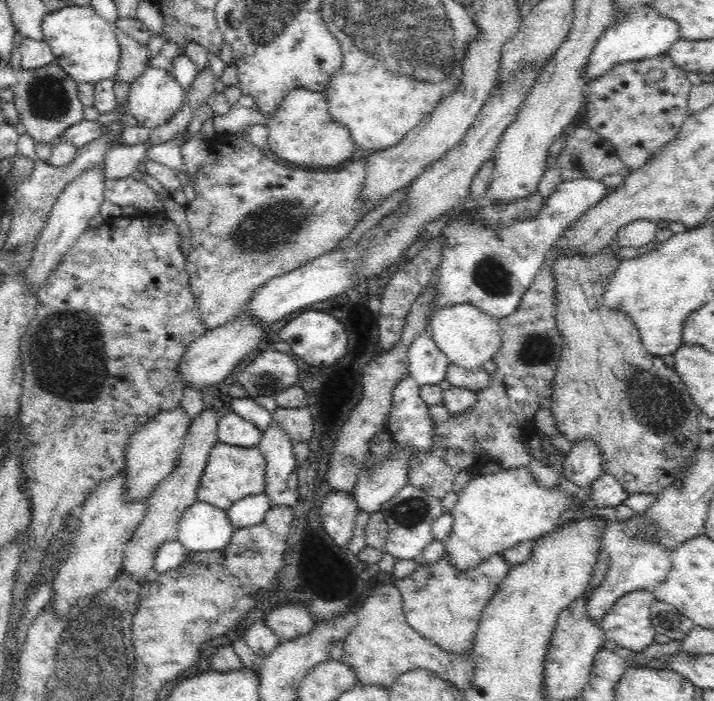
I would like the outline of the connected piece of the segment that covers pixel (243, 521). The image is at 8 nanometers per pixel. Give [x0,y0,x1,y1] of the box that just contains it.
[226,494,273,529]

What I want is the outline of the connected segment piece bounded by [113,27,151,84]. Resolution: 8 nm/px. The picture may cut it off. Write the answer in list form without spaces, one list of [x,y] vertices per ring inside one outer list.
[[[118,27],[114,28],[114,32],[120,45],[120,62],[118,62],[118,71],[113,81],[131,84],[150,66],[150,50],[147,44],[138,43]]]

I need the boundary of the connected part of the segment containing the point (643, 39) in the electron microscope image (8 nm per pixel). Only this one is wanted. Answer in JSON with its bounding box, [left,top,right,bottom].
[582,6,678,88]

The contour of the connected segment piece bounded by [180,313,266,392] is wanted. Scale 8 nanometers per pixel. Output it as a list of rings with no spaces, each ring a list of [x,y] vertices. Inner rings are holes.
[[[242,313],[225,325],[207,330],[189,346],[188,352],[182,358],[180,362],[182,379],[188,381],[188,386],[201,392],[214,384],[220,384],[224,378],[232,374],[245,356],[260,346],[265,328],[266,326],[263,326],[254,315]]]

